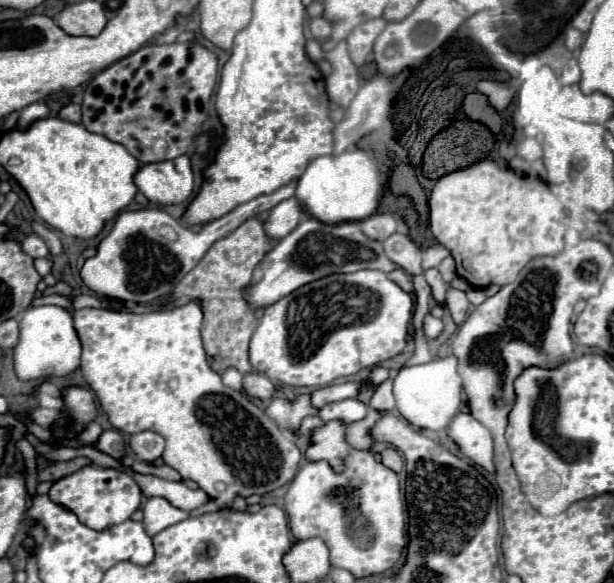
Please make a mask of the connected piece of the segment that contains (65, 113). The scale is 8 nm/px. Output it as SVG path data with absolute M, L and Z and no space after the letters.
M69 104L69 106L61 108L59 118L61 118L61 120L67 120L67 122L79 124L79 122L81 122L81 106L79 106L79 104Z

